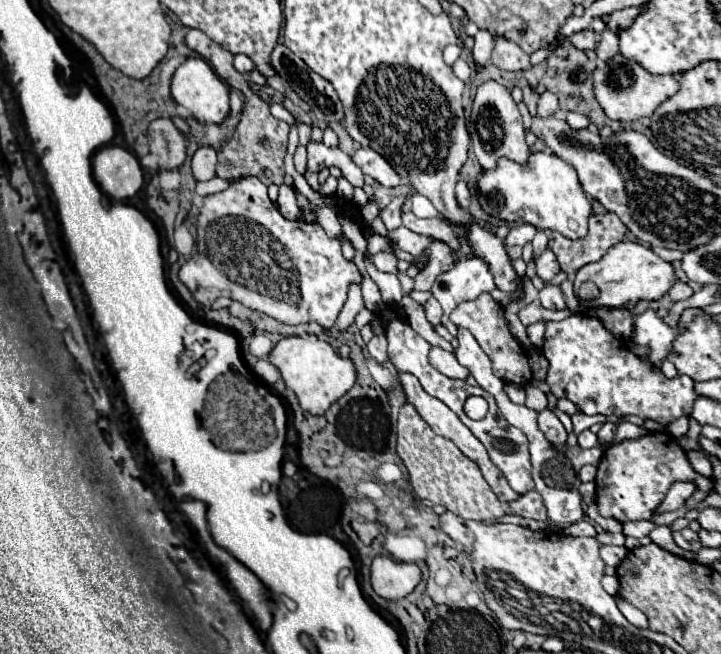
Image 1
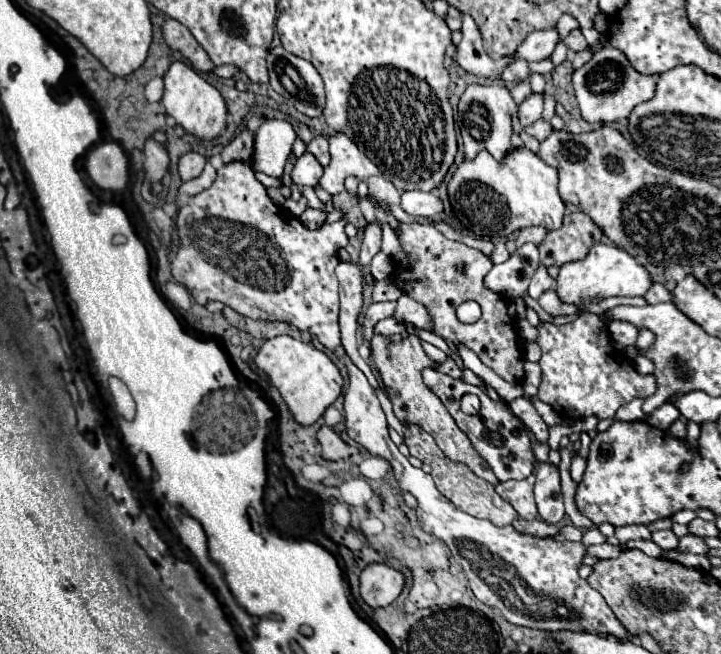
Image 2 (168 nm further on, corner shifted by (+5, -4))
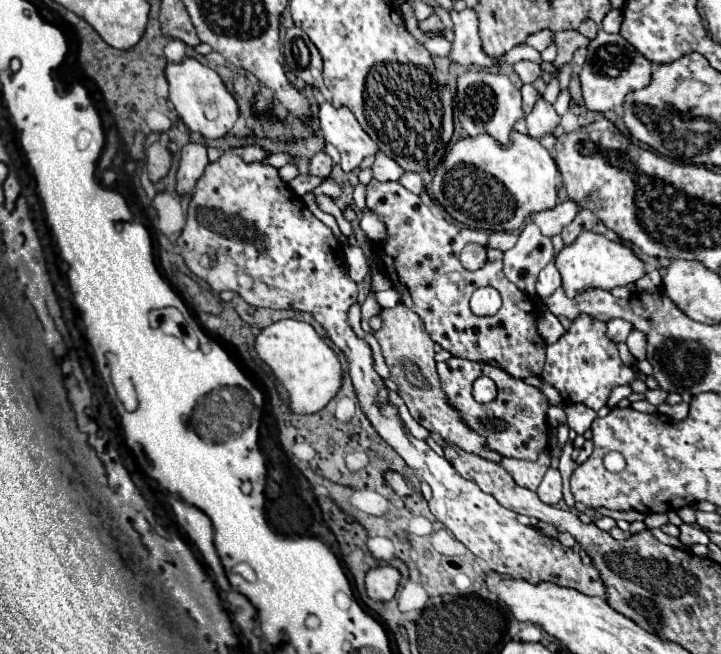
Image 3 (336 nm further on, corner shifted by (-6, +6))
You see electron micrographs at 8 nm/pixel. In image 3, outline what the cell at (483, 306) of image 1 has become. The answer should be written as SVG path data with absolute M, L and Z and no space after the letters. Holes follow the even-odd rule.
M370 180L370 184L366 186L366 208L370 208L370 210L374 208L374 212L386 224L386 240L384 240L382 246L378 246L374 250L374 254L380 258L382 272L392 280L394 288L402 296L402 302L424 320L426 332L430 334L430 338L436 344L440 344L444 350L448 350L452 356L458 356L458 358L476 360L476 362L496 360L514 378L528 378L528 376L540 376L542 374L542 366L544 366L544 360L546 360L546 344L536 330L536 306L534 306L530 296L520 292L504 276L504 272L502 272L502 252L488 246L488 234L486 232L456 226L456 224L452 224L444 218L434 216L430 212L430 208L420 202L418 196L412 196L412 192L408 192L398 182L384 182L382 184L378 180ZM470 242L484 244L486 250L488 250L486 266L476 270L476 272L462 268L462 264L458 260L460 250ZM482 286L492 286L502 296L502 308L494 316L474 316L470 306L468 306L472 292L476 288L482 288Z

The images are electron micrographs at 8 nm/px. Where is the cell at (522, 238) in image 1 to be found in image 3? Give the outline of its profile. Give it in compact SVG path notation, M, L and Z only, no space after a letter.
M566 200L566 202L560 202L556 208L552 210L542 210L538 212L532 222L540 228L540 232L548 238L554 238L558 236L576 216L576 212L580 210L580 206L572 200Z

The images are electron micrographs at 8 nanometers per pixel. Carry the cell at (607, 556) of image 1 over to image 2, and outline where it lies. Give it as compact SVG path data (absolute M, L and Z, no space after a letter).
M605 542L605 544L599 544L599 546L589 546L587 554L595 556L595 558L617 558L621 554L621 548Z

